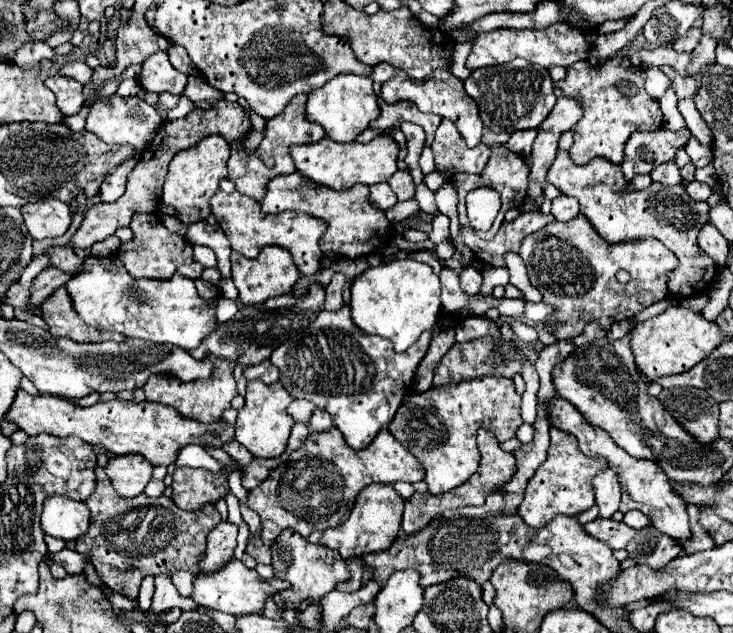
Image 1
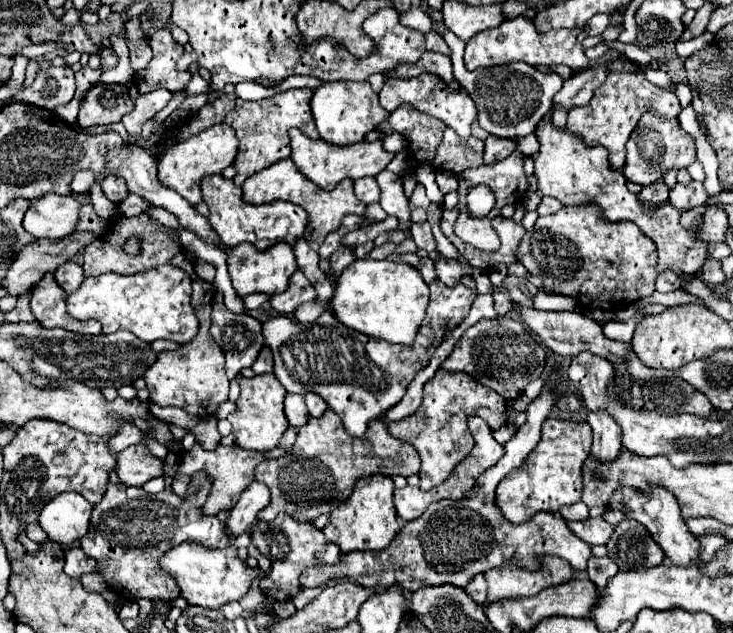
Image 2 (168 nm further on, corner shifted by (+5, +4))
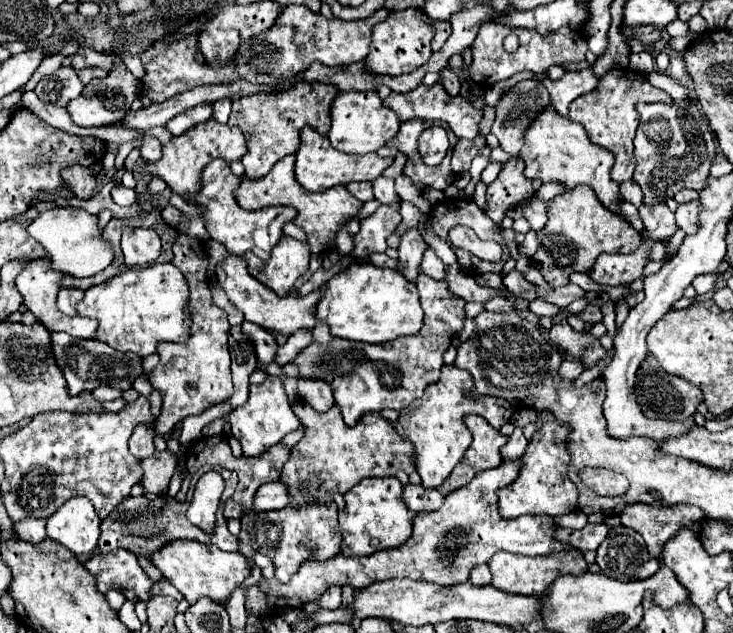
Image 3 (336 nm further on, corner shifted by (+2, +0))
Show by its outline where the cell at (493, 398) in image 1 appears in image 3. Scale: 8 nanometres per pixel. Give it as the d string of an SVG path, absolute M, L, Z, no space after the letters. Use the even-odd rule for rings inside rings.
M444 365L440 379L430 387L426 387L422 399L402 409L398 421L394 423L398 435L410 439L416 447L416 471L422 477L422 487L426 489L440 487L440 483L452 473L452 469L460 463L460 459L464 457L466 449L470 446L472 435L464 425L466 415L476 413L484 417L494 429L500 429L504 423L510 421L514 413L514 407L506 403L506 399L498 399L490 395L482 395L474 399L466 397L470 389L474 389L474 379L466 371L454 365Z

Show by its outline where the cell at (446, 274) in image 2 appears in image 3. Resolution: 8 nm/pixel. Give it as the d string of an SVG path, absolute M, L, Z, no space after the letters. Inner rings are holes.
M426 249L420 269L422 269L422 273L426 273L426 275L432 277L432 279L446 279L446 275L448 275L448 265L444 265L444 263L434 255L432 249Z

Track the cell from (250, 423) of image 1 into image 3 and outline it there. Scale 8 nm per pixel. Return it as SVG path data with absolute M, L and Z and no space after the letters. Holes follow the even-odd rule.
M268 375L268 379L262 385L250 385L250 397L242 407L236 407L228 421L232 425L232 435L242 443L244 457L258 457L266 453L272 445L280 443L284 435L300 427L300 419L294 415L292 407L288 405L284 385L278 377Z

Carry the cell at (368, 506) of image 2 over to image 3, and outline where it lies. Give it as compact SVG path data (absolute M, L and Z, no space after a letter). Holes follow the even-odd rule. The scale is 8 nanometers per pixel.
M396 477L382 479L362 479L344 495L346 507L338 513L338 525L342 533L342 555L370 555L382 549L392 549L402 543L412 533L412 517L408 507L402 503L402 485Z

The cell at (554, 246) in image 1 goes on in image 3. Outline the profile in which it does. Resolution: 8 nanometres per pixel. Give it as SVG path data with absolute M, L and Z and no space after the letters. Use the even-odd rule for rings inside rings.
M576 187L550 201L548 223L538 231L538 251L532 257L532 267L542 273L552 289L558 289L570 283L568 277L574 271L588 273L600 253L634 253L640 245L642 237L628 221L602 207L590 187Z

